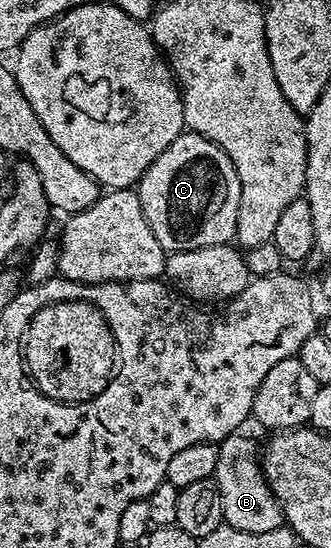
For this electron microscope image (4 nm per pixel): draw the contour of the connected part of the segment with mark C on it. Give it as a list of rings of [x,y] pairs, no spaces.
[[[182,133],[175,141],[171,141],[171,145],[167,145],[167,149],[163,149],[163,153],[159,153],[157,160],[141,174],[136,192],[138,197],[141,198],[143,213],[151,225],[151,229],[155,233],[159,245],[165,248],[166,252],[172,253],[175,251],[186,251],[187,249],[203,249],[207,245],[229,243],[237,234],[237,210],[239,209],[239,193],[241,192],[239,177],[235,173],[233,162],[227,157],[227,153],[219,144],[212,143],[207,137],[192,133]]]

